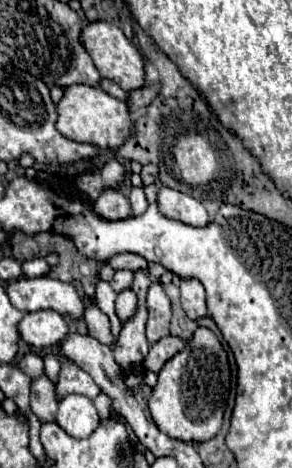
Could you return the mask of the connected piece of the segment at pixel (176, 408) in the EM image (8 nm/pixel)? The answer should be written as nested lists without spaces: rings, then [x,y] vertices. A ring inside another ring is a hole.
[[[197,327],[183,351],[173,355],[159,371],[157,385],[149,399],[149,411],[155,425],[179,441],[209,441],[221,429],[227,393],[231,391],[231,369],[227,353],[215,333]]]

